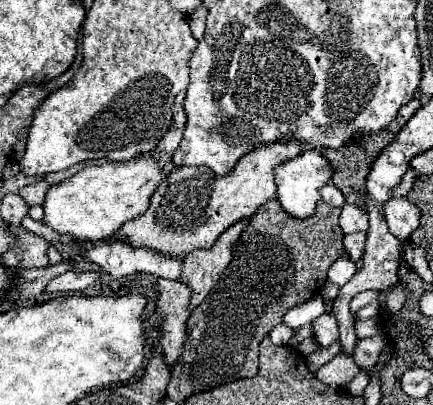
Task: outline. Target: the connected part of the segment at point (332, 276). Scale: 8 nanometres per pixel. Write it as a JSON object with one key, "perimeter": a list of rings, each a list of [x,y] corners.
{"perimeter":[[[344,256],[344,258],[338,258],[336,264],[330,266],[328,280],[334,282],[338,288],[342,288],[354,274],[356,274],[356,264],[348,256]]]}

